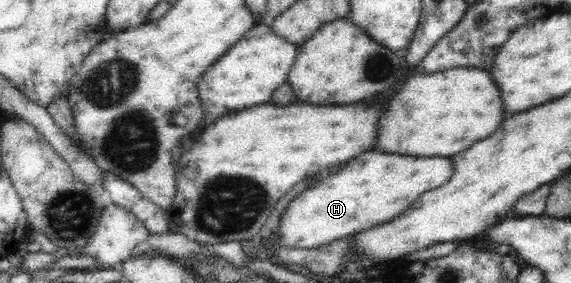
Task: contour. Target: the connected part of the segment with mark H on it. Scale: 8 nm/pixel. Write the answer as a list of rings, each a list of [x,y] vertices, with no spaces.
[[[372,149],[354,156],[350,160],[341,163],[340,170],[336,174],[324,174],[320,183],[310,186],[302,193],[294,197],[279,216],[279,224],[276,227],[276,240],[272,242],[272,248],[276,255],[278,248],[320,248],[324,244],[332,244],[341,238],[354,235],[360,231],[372,228],[376,224],[382,224],[396,218],[400,212],[410,208],[412,202],[426,191],[432,191],[447,184],[452,177],[451,156],[408,156],[385,154]]]

